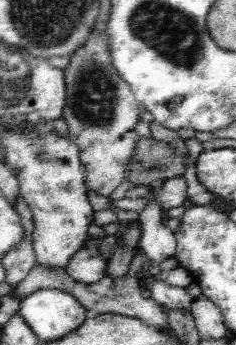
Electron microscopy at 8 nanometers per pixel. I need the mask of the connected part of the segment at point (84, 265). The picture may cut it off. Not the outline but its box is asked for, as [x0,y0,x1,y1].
[65,247,107,284]

